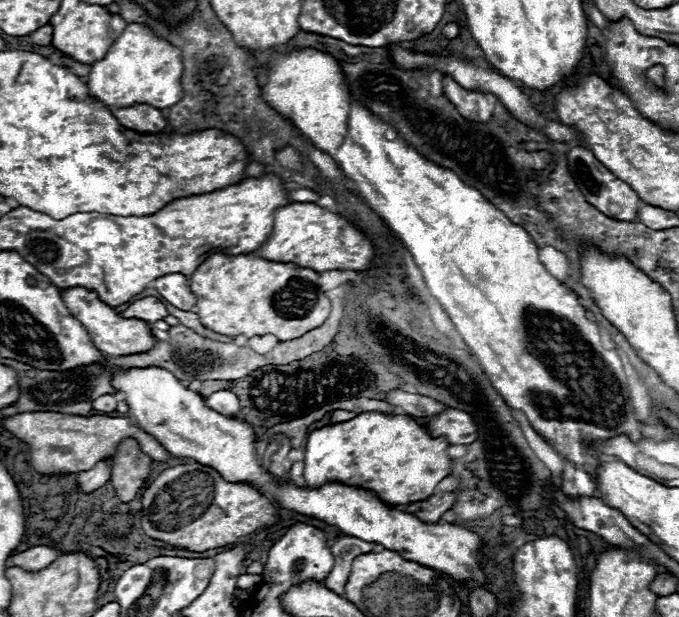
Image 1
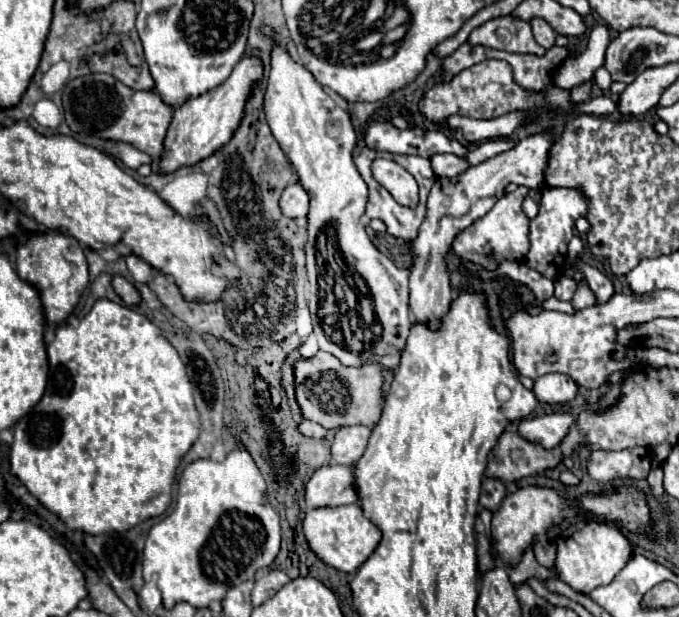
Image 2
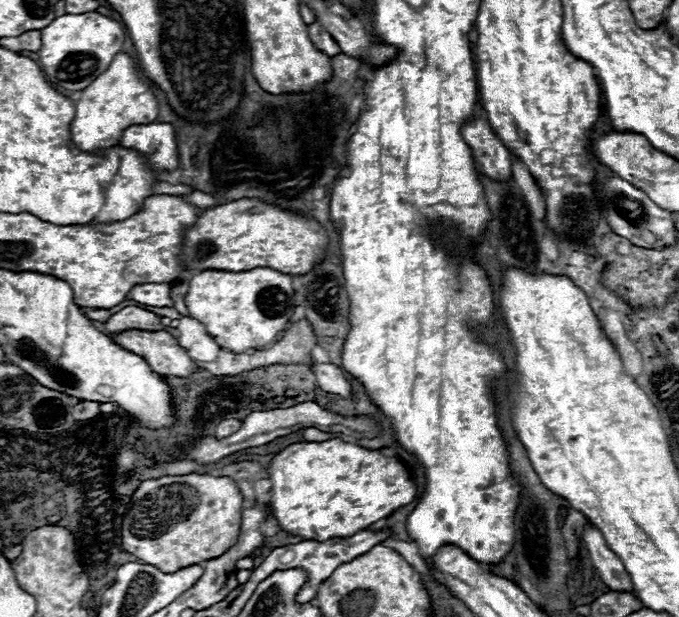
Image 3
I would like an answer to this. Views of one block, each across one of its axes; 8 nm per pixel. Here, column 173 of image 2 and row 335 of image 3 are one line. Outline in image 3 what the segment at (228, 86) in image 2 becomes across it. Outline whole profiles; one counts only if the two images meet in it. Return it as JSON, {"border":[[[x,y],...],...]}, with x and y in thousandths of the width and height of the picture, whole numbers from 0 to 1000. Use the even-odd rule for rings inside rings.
{"border":[[[189,535],[177,545],[165,545],[165,551],[177,558],[183,567],[212,580],[221,600],[236,609],[280,613],[292,600],[277,571],[268,561],[262,561],[262,551],[242,535]]]}

